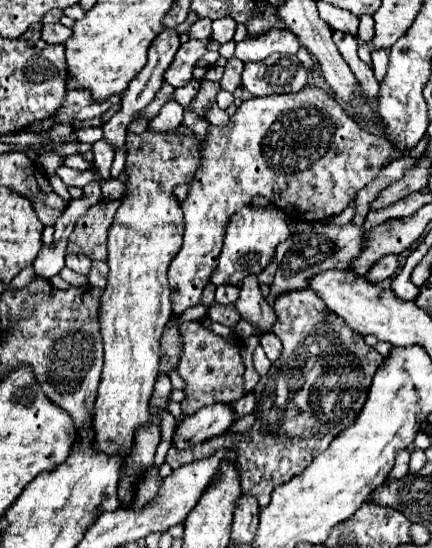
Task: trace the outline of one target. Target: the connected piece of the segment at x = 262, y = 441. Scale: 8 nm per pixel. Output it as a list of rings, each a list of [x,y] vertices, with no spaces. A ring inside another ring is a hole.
[[[310,288],[278,296],[274,312],[278,322],[272,332],[280,338],[284,350],[254,388],[256,400],[268,402],[268,406],[262,406],[262,426],[256,422],[252,434],[222,434],[186,450],[172,446],[166,454],[166,462],[176,470],[190,460],[212,456],[218,448],[234,448],[238,452],[238,468],[246,472],[246,478],[240,478],[242,492],[256,496],[262,508],[278,484],[288,482],[308,468],[308,464],[356,420],[368,396],[372,376],[384,362],[384,358],[368,346],[358,332],[352,332],[340,316],[330,312]]]

